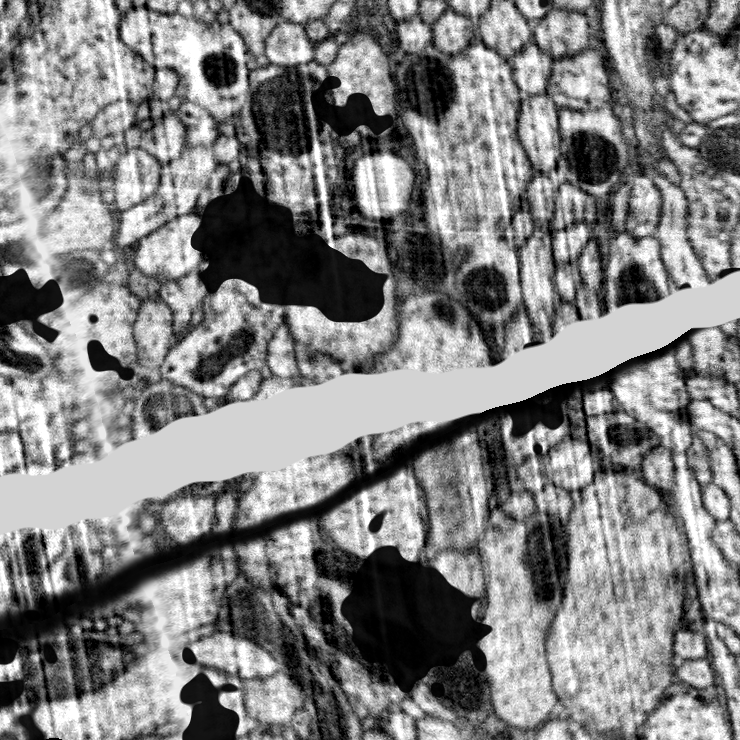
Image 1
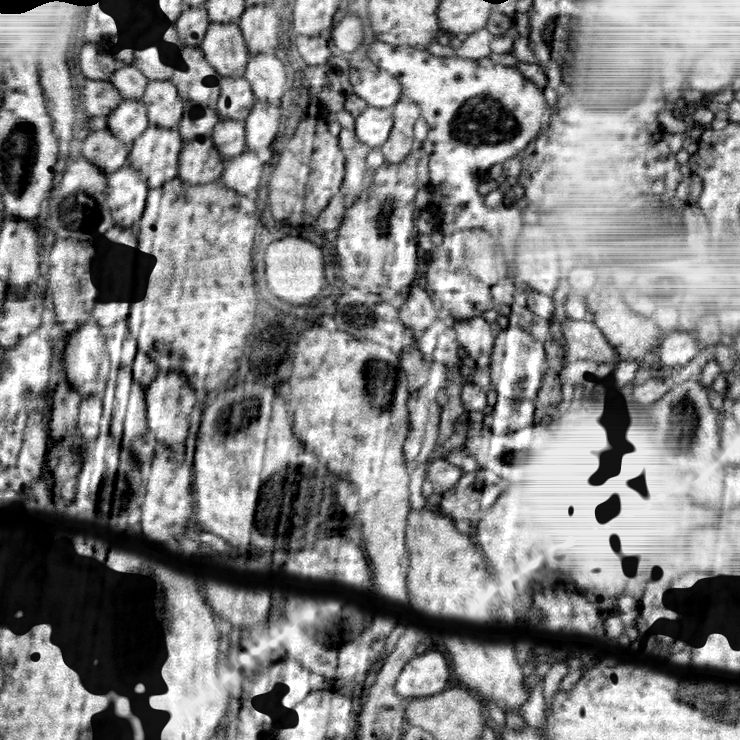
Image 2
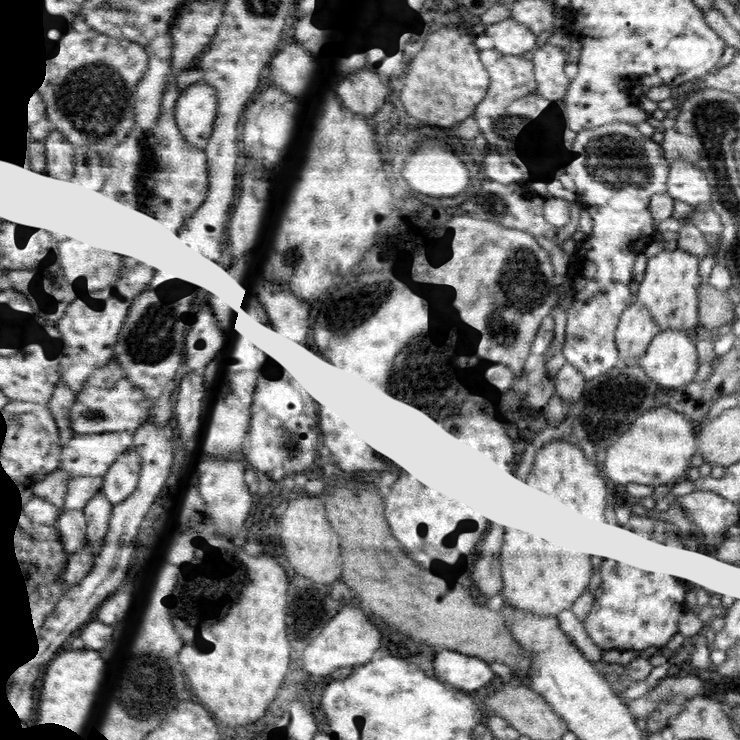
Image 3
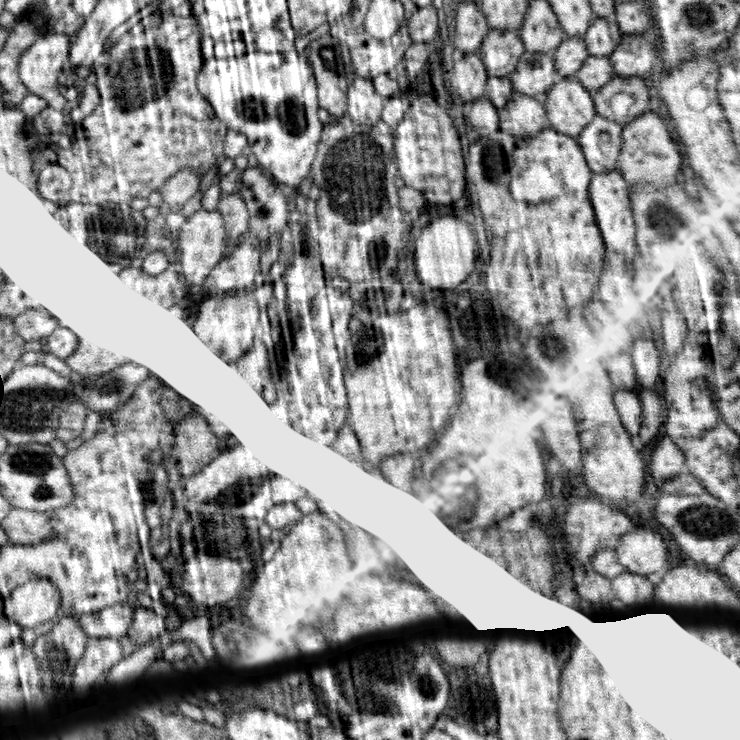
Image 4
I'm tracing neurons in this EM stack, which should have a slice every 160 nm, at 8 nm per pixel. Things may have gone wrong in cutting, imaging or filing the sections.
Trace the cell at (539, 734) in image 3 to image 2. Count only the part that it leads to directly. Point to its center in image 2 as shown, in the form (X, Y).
(457, 720)

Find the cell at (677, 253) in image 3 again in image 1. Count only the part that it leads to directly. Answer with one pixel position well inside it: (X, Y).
(168, 253)

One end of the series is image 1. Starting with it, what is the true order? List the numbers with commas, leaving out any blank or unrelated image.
1, 4, 2, 3

